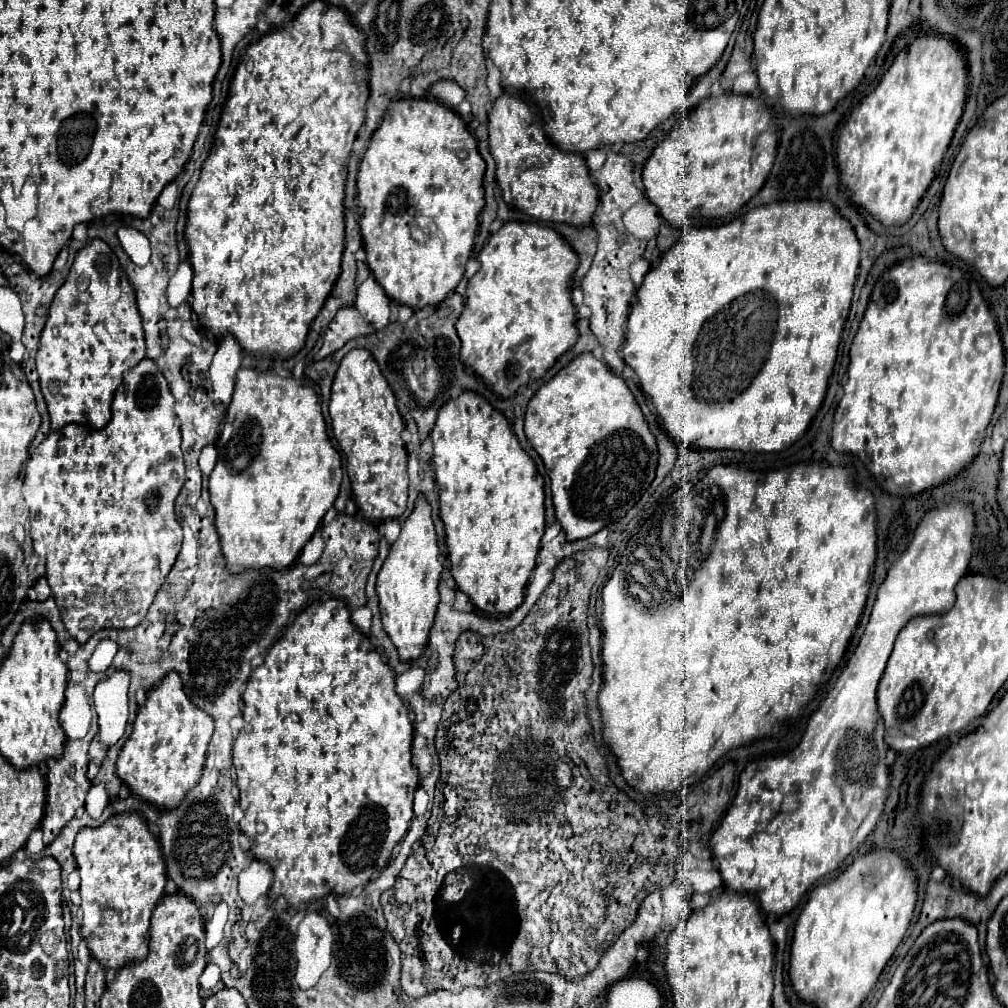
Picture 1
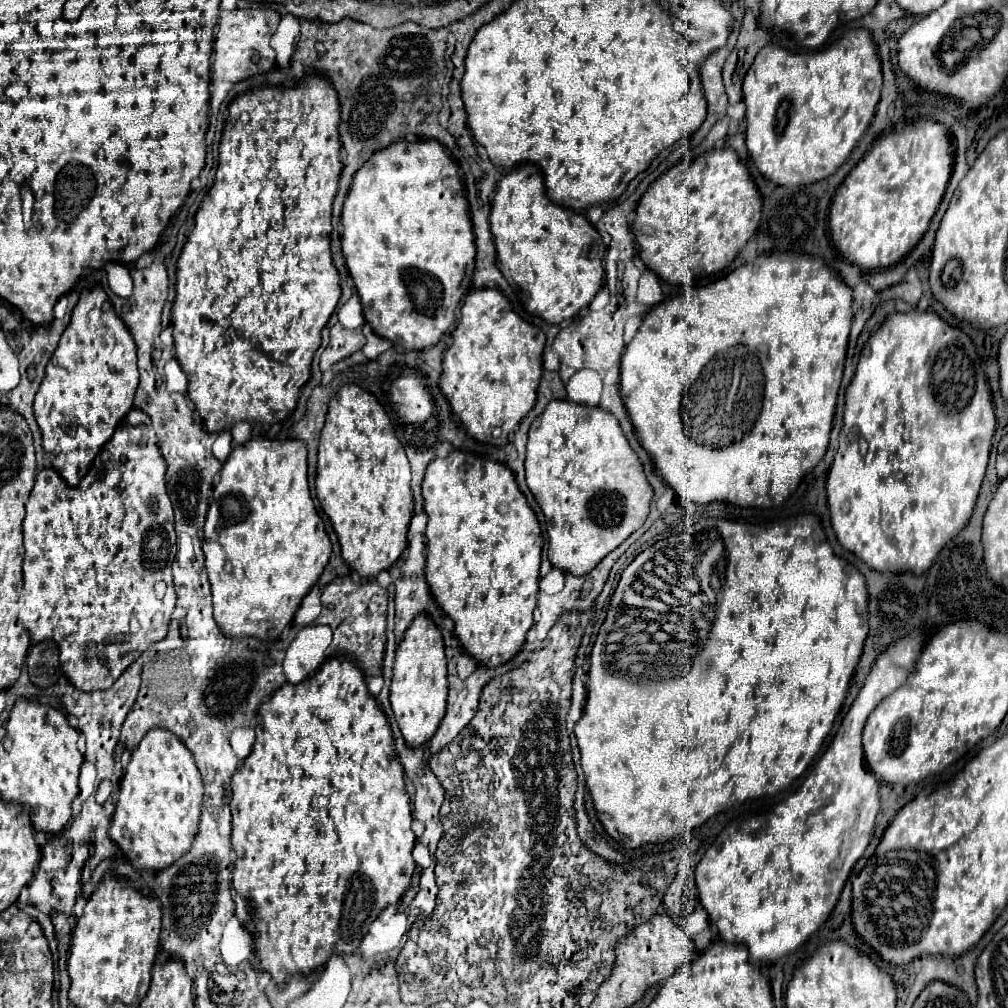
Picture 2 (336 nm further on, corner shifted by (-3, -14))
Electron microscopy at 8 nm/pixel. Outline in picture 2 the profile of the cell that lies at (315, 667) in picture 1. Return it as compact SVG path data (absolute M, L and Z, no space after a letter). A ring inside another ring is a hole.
M328 659L316 675L310 679L292 685L284 683L270 701L262 703L256 715L256 743L248 759L242 763L240 771L232 775L232 849L236 853L234 863L234 903L236 903L236 917L240 919L242 927L250 933L254 943L254 957L252 965L268 973L276 985L282 985L288 975L296 973L310 973L324 963L332 955L350 955L358 949L360 941L368 933L370 923L390 905L396 905L404 891L410 887L410 879L414 873L414 859L412 849L416 845L416 837L410 829L412 825L412 809L410 809L410 795L406 793L406 783L402 775L402 767L396 759L394 743L392 743L392 729L388 725L386 715L378 709L376 699L370 695L364 683L362 671L350 659Z

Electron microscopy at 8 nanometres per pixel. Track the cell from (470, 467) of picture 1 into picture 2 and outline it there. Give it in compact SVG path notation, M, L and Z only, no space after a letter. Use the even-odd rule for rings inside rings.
M454 449L448 453L448 457L444 459L436 459L428 465L428 471L424 475L424 483L422 483L422 495L424 495L424 513L428 515L428 525L426 525L426 583L436 599L436 603L442 607L442 611L454 621L454 633L460 641L460 645L464 647L464 651L482 667L498 667L508 663L508 659L512 659L516 655L516 651L520 651L520 647L526 641L526 633L532 627L532 611L536 607L536 599L538 599L538 573L540 573L540 553L542 553L542 529L540 523L534 515L534 511L528 507L526 497L522 495L522 491L516 485L514 473L508 471L508 467L504 463L496 463L496 461L486 461L480 457L474 457L472 453Z

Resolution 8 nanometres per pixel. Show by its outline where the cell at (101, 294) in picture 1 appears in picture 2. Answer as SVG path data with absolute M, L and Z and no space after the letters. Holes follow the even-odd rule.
M102 287L84 289L34 399L34 417L42 431L44 451L70 487L76 487L88 473L100 447L108 443L112 431L132 409L136 387L136 343L132 335L114 313Z

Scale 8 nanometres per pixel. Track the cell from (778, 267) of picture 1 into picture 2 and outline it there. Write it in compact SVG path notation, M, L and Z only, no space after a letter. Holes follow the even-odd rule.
M780 251L758 255L752 263L738 267L724 279L704 287L689 288L684 297L678 297L676 301L664 301L646 313L640 329L626 345L620 361L620 393L636 437L652 457L662 481L676 491L682 507L706 507L714 501L724 501L738 507L776 507L796 491L804 475L812 473L828 449L852 315L852 289L846 287L820 257Z

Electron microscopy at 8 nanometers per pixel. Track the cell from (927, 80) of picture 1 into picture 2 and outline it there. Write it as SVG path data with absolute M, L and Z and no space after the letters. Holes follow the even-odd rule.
M916 119L878 139L838 187L830 205L830 237L836 251L862 271L898 265L926 233L952 173L948 131L932 119Z

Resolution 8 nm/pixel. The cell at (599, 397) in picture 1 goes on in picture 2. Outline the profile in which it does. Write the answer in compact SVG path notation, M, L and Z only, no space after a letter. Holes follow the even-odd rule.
M552 401L548 403L548 407L544 409L542 415L538 415L532 421L530 427L530 435L528 435L528 445L526 445L526 459L524 459L524 467L526 467L526 483L528 489L532 491L532 495L536 497L536 503L540 505L544 517L546 517L546 531L548 531L548 559L552 563L552 567L564 571L564 573L572 573L572 575L588 575L588 571L592 571L592 567L596 567L600 563L600 559L604 559L608 553L612 553L620 543L624 543L638 527L642 527L642 523L648 517L648 505L652 501L652 487L646 481L646 475L642 471L642 463L638 461L636 453L630 449L620 423L616 421L616 417L612 417L608 411L602 411L600 407L586 407L586 405L578 405L572 401Z

